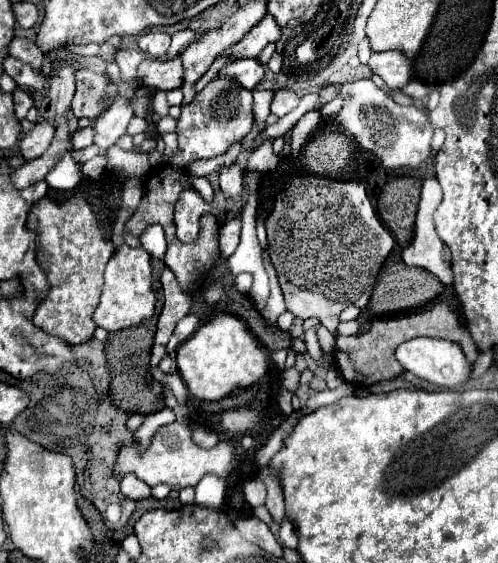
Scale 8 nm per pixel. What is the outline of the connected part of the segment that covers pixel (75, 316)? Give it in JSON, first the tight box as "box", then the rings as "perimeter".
{"box":[28,187,114,345],"perimeter":[[[80,187],[76,195],[60,205],[48,197],[38,199],[30,207],[28,229],[38,233],[38,263],[44,265],[52,285],[50,293],[36,309],[34,323],[50,335],[70,341],[70,345],[86,343],[96,329],[92,313],[100,303],[104,267],[114,253],[114,243],[104,237],[98,217],[86,201],[86,187]]]}

